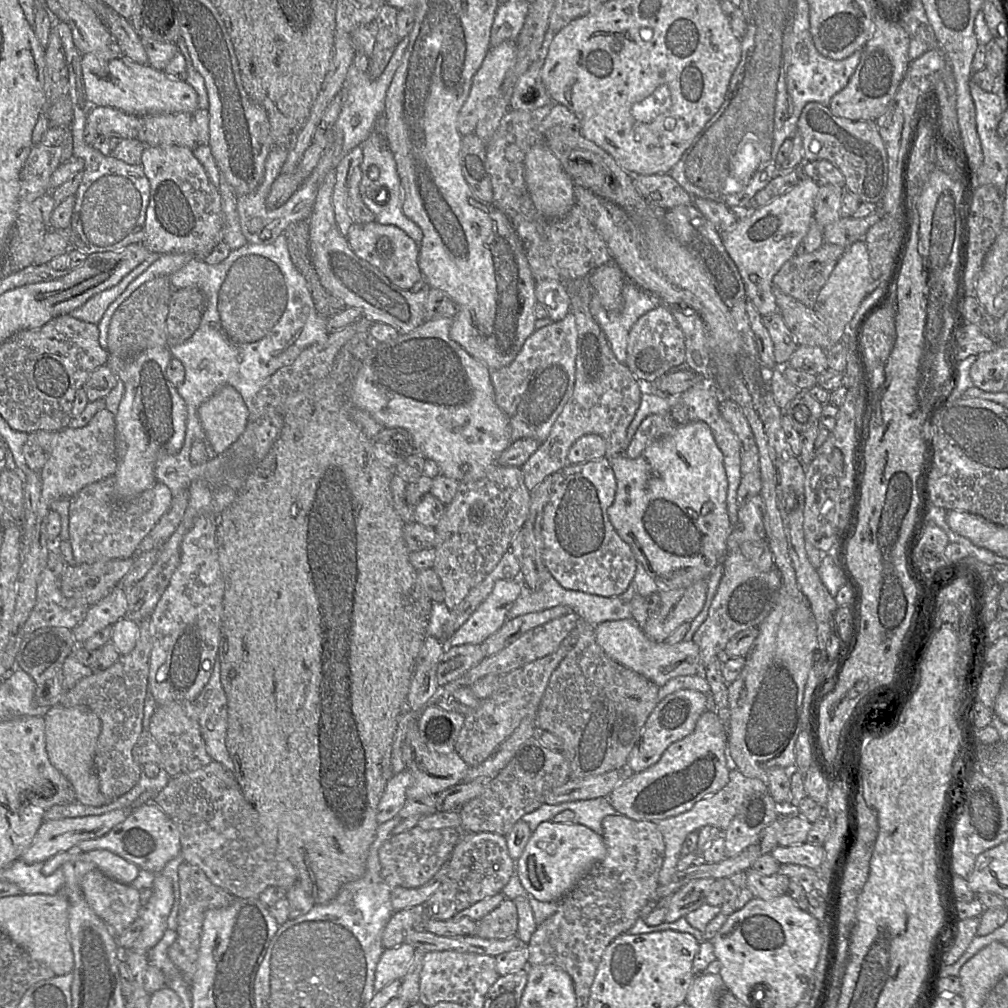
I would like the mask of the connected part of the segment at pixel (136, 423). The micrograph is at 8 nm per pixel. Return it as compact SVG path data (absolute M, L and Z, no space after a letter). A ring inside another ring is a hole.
M159 346L149 348L133 358L124 359L109 355L107 360L106 364L125 386L125 392L115 416L117 469L113 477L116 495L121 499L133 498L152 488L157 483L154 472L157 459L163 454L175 454L183 446L187 409L176 386L167 377L166 370L172 357L167 346Z

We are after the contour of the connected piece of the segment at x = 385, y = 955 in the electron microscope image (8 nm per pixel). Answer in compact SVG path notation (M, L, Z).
M404 942L397 947L384 949L377 963L374 990L380 991L395 980L402 980L413 959L415 948Z

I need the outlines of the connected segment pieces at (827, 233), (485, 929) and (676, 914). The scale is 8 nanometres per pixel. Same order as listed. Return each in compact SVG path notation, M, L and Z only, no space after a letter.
M876 211L864 218L840 217L823 228L824 242L849 247L855 241L863 239L868 229L878 220Z
M505 898L499 906L475 922L477 927L476 934L473 936L497 940L515 936L518 929L518 913L515 902Z
M712 878L692 880L676 891L672 895L664 922L675 922L703 905L714 880Z

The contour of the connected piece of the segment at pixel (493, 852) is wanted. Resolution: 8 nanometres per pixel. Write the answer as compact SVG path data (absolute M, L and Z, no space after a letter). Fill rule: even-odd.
M464 832L455 845L448 861L448 870L437 890L430 896L424 906L428 910L428 919L450 920L458 912L471 905L496 895L502 891L515 872L515 861L510 857L506 838L492 832Z

